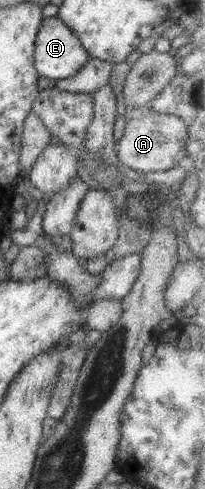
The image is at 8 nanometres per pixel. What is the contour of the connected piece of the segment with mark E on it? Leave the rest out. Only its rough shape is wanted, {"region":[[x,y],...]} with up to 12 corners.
{"region":[[57,16],[41,20],[38,77],[65,79],[90,58]]}

